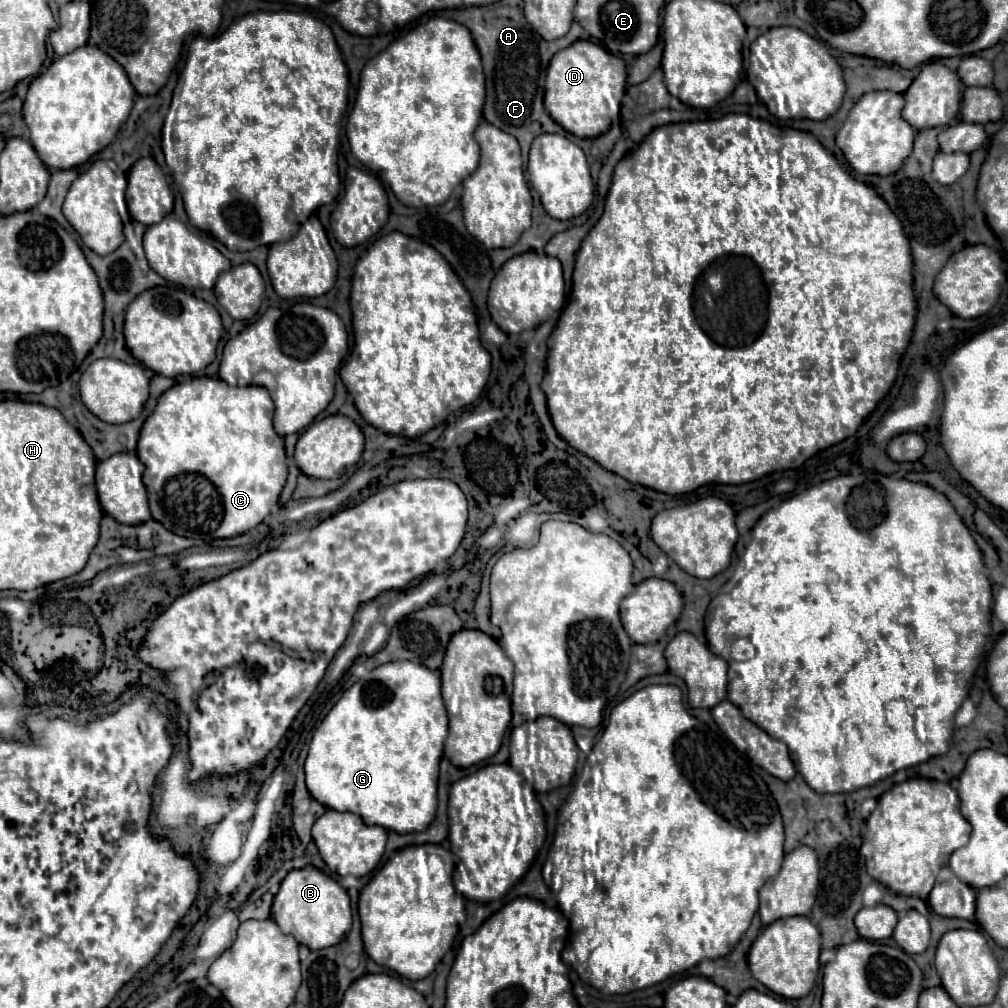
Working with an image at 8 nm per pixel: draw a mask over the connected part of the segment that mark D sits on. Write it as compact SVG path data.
M577 40L551 58L545 78L545 110L569 134L577 138L597 138L615 122L619 102L625 94L625 82L627 66L619 56L613 56L589 40Z

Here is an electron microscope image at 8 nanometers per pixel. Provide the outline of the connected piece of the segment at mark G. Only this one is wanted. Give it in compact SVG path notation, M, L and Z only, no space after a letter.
M417 662L381 664L343 692L339 702L315 730L305 760L307 790L317 802L337 812L351 812L367 826L383 826L397 834L423 832L437 812L437 776L447 738L447 710L441 696L441 673Z

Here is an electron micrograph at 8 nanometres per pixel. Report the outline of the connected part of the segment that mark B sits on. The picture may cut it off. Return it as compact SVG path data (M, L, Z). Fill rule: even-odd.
M317 868L293 870L285 876L279 894L273 900L271 916L285 934L295 936L299 944L305 944L311 950L335 946L351 930L349 894L333 878L325 876Z

